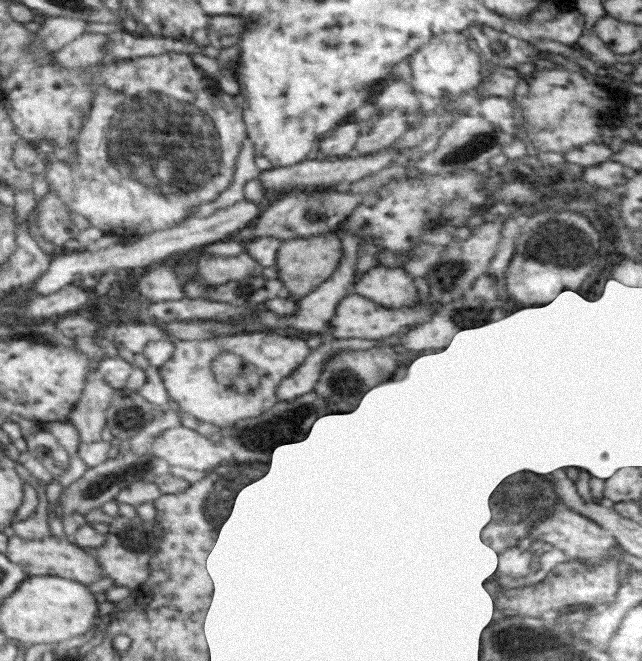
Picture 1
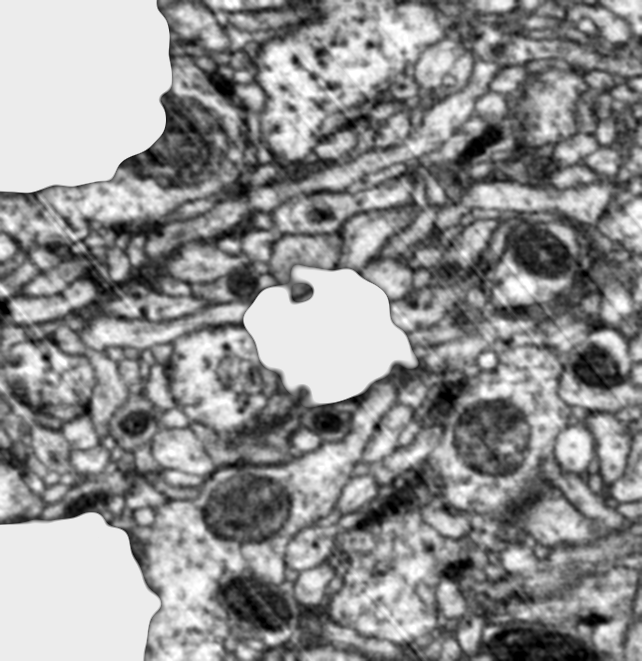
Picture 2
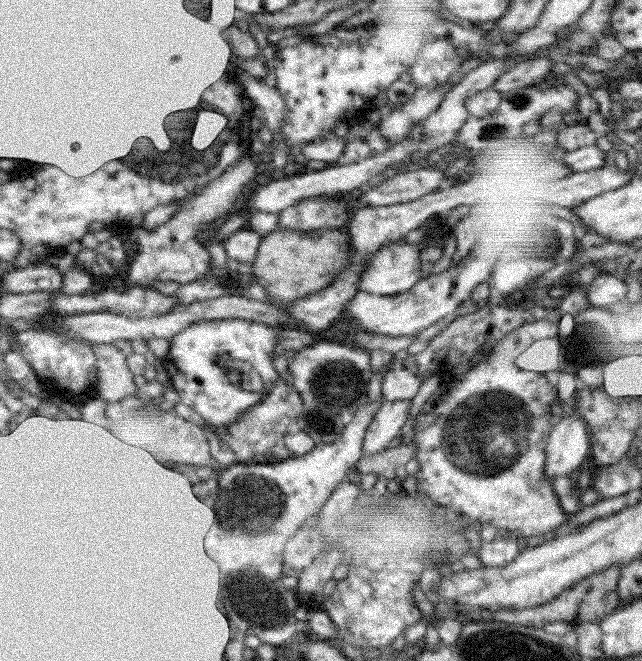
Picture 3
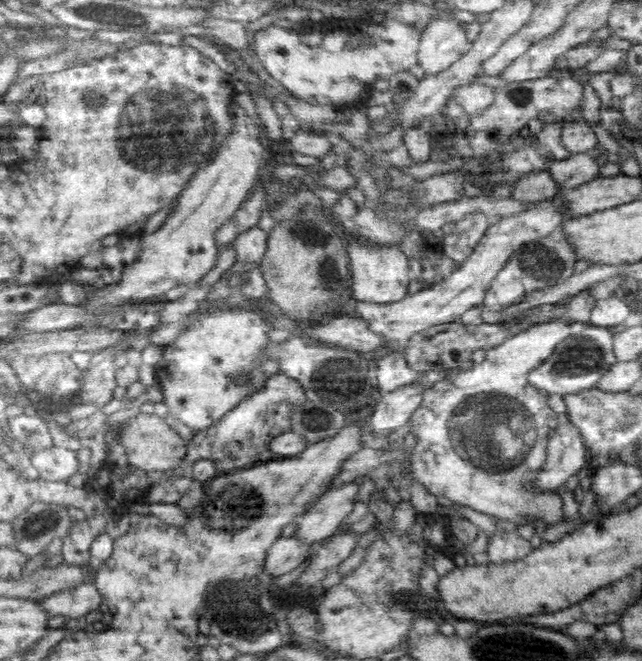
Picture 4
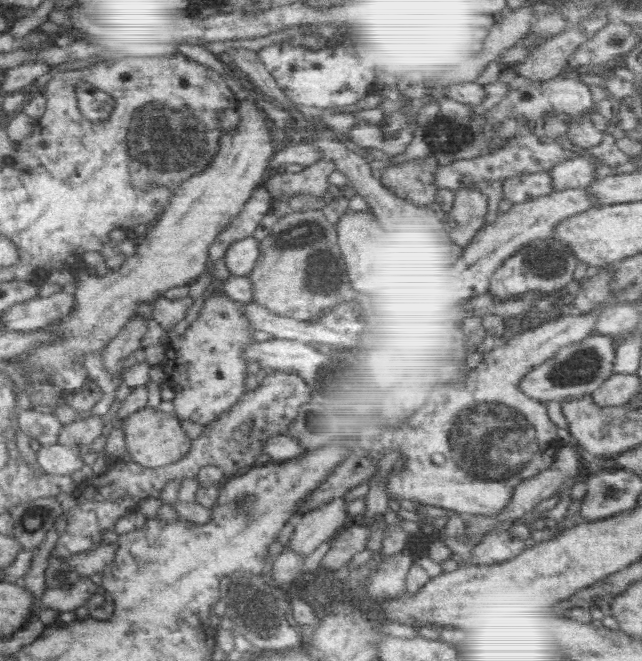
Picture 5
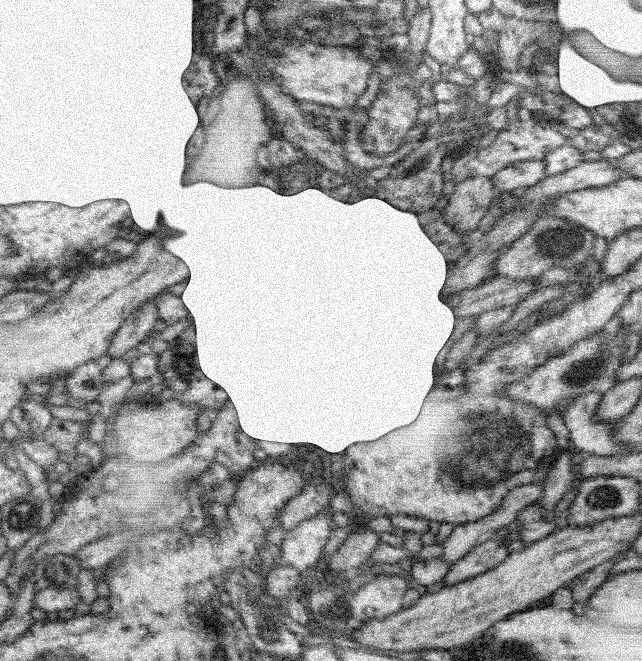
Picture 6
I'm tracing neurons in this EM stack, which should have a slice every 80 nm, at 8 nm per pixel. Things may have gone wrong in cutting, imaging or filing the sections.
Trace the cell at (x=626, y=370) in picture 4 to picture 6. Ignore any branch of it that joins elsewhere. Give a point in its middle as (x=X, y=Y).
(x=622, y=399)

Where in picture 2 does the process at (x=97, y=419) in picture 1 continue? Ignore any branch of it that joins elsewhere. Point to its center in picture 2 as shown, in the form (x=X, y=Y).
(x=112, y=392)

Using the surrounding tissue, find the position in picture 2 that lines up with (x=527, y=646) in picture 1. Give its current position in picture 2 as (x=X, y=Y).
(x=543, y=653)

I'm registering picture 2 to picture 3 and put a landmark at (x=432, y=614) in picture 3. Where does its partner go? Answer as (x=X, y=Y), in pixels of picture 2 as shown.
(x=444, y=618)

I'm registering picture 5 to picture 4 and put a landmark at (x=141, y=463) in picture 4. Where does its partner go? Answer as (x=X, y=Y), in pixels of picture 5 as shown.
(x=151, y=460)

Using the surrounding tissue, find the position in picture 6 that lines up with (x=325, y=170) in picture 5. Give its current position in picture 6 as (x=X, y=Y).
(x=320, y=172)

